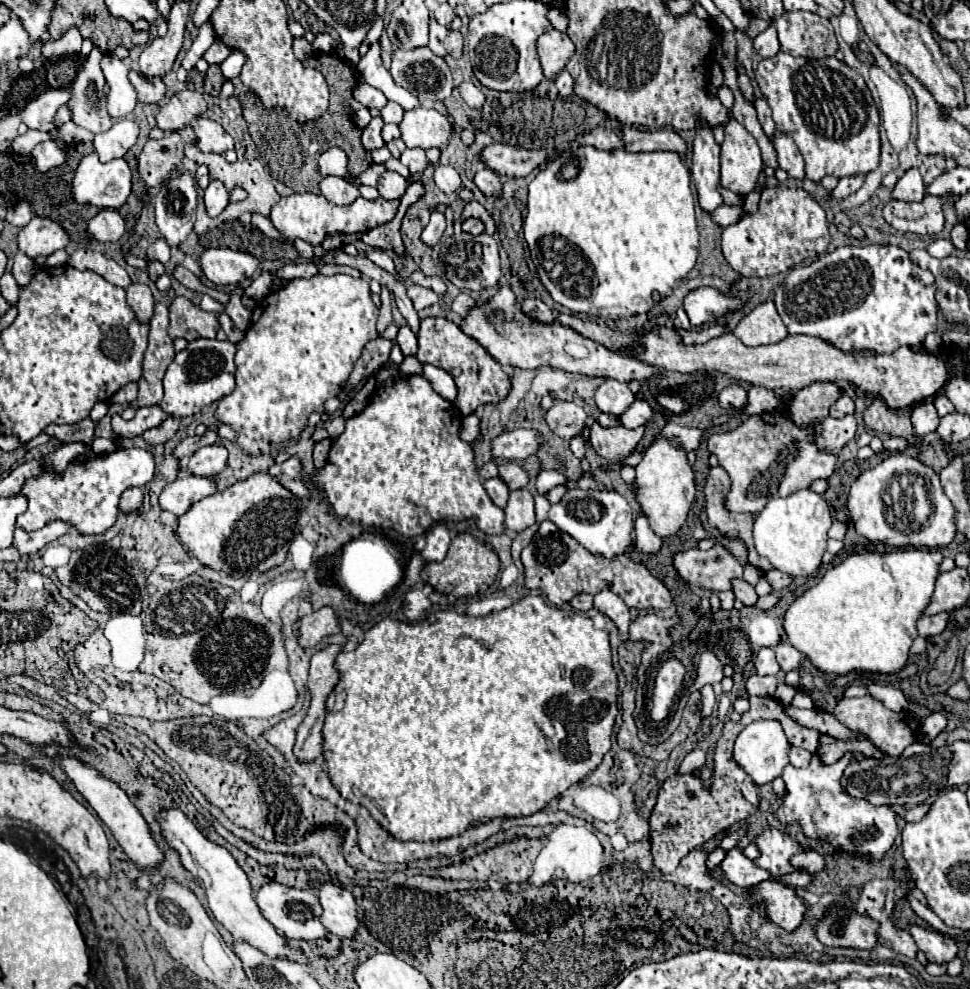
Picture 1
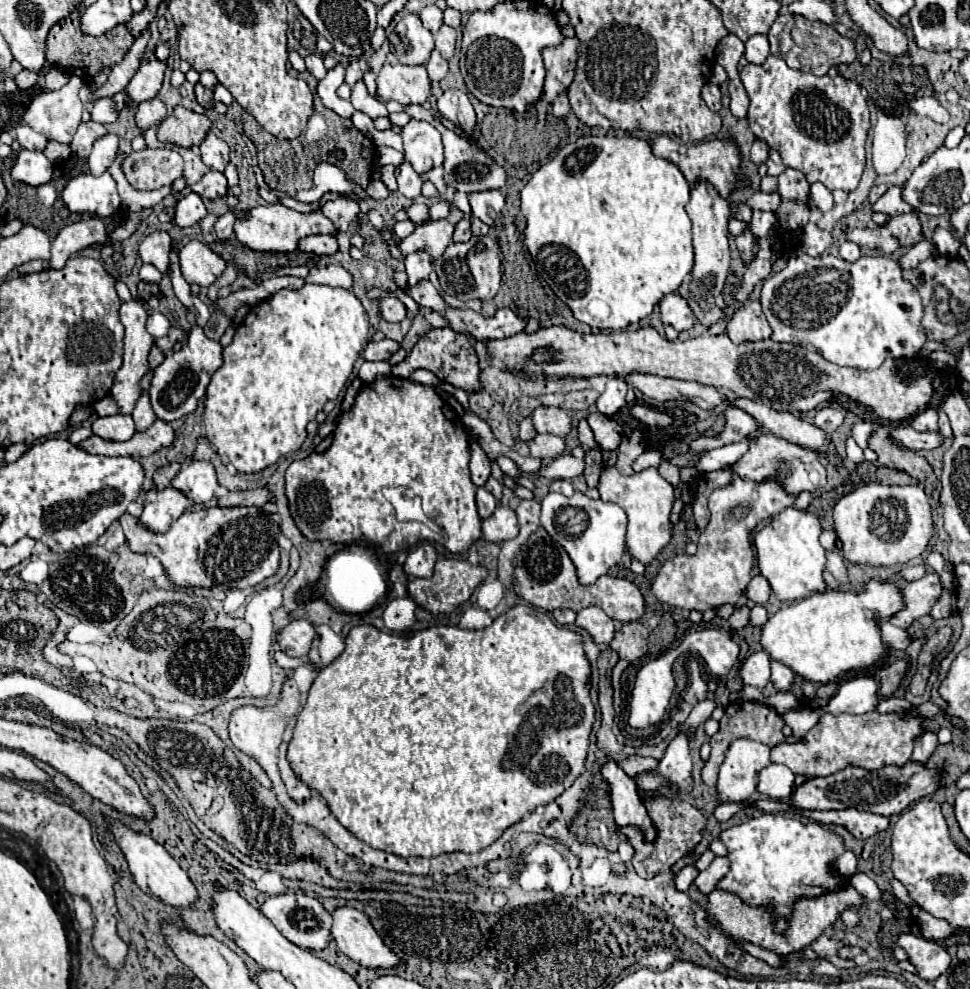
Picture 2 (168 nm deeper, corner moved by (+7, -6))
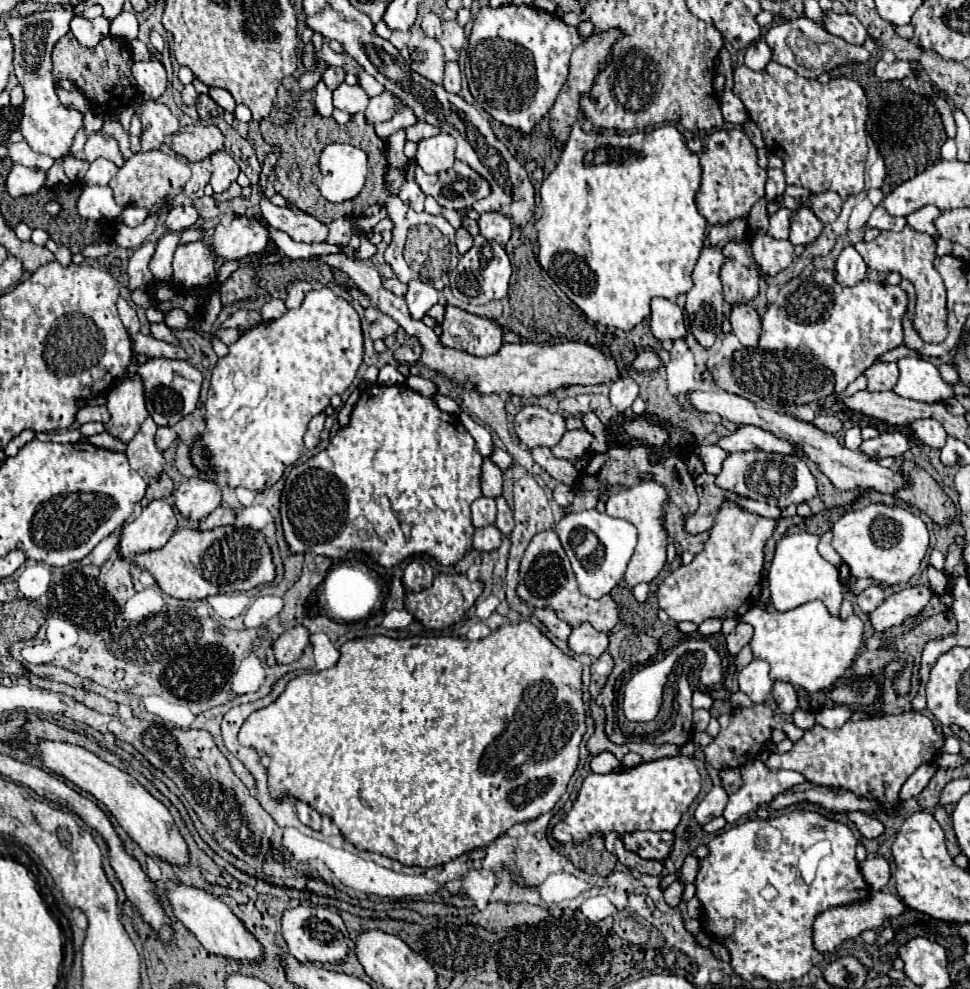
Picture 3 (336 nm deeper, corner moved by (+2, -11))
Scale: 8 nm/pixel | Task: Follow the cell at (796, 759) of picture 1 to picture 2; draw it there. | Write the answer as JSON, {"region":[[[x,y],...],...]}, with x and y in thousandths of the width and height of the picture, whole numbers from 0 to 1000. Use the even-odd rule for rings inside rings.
{"region":[[[955,710],[946,716],[946,724],[940,722],[849,722],[847,728],[829,744],[827,750],[798,754],[794,768],[798,772],[812,775],[819,783],[831,785],[856,785],[874,772],[889,775],[893,779],[903,779],[913,772],[932,775],[940,764],[940,754],[948,742],[948,726],[961,726],[969,716]]]}

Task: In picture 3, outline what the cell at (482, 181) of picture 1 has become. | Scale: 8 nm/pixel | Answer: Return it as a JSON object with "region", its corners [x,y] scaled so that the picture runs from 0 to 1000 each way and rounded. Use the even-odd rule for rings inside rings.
{"region":[[[514,215],[496,217],[494,232],[498,240],[502,240],[504,244],[512,244],[514,248],[521,248],[527,240],[527,223]]]}

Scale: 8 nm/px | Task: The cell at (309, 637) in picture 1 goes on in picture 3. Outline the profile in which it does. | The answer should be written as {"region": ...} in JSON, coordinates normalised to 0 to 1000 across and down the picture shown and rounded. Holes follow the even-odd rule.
{"region":[[[300,634],[292,638],[286,644],[286,648],[281,648],[281,660],[286,670],[306,668],[316,652],[319,652],[319,638],[314,634]]]}

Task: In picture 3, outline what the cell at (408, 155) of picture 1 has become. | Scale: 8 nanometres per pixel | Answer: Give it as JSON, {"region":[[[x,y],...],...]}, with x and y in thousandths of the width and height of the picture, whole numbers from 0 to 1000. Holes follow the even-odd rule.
{"region":[[[424,183],[424,185],[415,185],[415,189],[413,189],[413,195],[411,195],[411,201],[418,205],[418,207],[422,207],[424,211],[428,211],[430,215],[434,215],[436,213],[436,203],[438,203],[438,197],[436,197],[436,193],[434,193],[434,189],[428,185],[428,183]]]}

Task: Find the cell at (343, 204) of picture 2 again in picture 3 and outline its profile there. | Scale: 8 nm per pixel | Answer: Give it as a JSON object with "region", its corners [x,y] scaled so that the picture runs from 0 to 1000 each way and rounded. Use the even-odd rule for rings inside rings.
{"region":[[[354,219],[354,221],[345,221],[341,228],[339,228],[339,238],[337,238],[337,246],[341,248],[358,248],[360,242],[362,242],[362,223],[360,219]]]}

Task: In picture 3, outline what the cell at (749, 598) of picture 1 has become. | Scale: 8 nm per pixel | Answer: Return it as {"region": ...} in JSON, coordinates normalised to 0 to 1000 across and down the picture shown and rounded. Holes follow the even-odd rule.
{"region":[[[762,628],[762,632],[749,642],[749,658],[754,662],[760,662],[774,648],[774,642],[776,642],[776,634],[772,630]]]}

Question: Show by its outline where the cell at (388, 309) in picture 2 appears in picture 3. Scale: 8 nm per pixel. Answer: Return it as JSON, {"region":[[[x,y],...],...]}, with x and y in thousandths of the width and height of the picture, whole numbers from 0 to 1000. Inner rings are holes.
{"region":[[[387,310],[376,312],[376,327],[378,327],[378,337],[380,337],[382,345],[397,343],[397,341],[405,339],[405,337],[411,333],[411,329],[409,329],[403,321],[395,319],[395,316],[393,316],[391,312],[387,312]]]}

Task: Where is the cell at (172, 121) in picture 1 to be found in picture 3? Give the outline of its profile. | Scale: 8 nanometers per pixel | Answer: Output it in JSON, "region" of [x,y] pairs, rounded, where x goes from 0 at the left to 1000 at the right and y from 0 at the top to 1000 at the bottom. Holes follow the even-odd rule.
{"region":[[[195,126],[178,137],[176,151],[193,163],[209,163],[230,153],[230,137],[222,126]]]}

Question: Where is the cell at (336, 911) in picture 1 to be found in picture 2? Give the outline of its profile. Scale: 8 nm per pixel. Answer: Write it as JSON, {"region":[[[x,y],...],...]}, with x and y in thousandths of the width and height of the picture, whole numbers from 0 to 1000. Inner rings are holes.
{"region":[[[351,916],[342,922],[342,930],[342,948],[348,961],[365,973],[377,979],[402,979],[412,973],[371,920]]]}

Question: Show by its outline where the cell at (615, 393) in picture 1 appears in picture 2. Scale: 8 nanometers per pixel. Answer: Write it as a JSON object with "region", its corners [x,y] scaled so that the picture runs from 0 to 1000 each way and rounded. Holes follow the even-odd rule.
{"region":[[[629,382],[625,386],[625,394],[614,404],[616,417],[621,417],[623,421],[633,421],[645,408],[645,394],[647,388],[641,382]]]}

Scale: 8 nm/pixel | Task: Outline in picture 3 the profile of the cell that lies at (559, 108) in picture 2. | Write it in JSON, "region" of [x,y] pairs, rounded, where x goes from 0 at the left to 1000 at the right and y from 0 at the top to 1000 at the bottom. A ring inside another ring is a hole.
{"region":[[[597,124],[589,128],[587,143],[582,145],[582,151],[574,163],[574,169],[566,175],[566,179],[558,187],[558,207],[560,207],[560,219],[554,223],[556,234],[556,266],[558,270],[568,278],[568,282],[576,288],[576,292],[605,319],[607,325],[624,331],[636,331],[642,335],[653,333],[657,327],[661,327],[665,321],[669,321],[669,304],[671,300],[686,300],[690,304],[696,304],[702,296],[708,296],[712,292],[712,274],[721,262],[721,256],[725,252],[729,223],[719,213],[716,207],[716,195],[723,187],[723,167],[721,157],[712,153],[706,145],[704,134],[694,126],[684,126],[677,130],[671,130],[669,134],[653,134],[653,137],[605,137],[599,132]]]}

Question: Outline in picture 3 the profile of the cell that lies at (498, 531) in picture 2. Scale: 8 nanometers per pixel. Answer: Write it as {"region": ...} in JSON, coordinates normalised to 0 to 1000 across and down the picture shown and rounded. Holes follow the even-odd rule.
{"region":[[[510,531],[490,535],[490,539],[488,539],[488,555],[492,555],[492,557],[510,557],[514,553],[516,545],[519,545],[519,541],[514,539],[514,535]]]}

